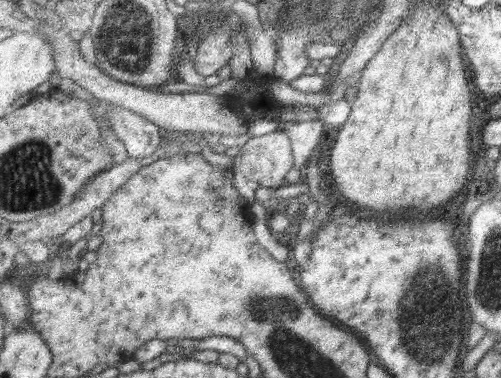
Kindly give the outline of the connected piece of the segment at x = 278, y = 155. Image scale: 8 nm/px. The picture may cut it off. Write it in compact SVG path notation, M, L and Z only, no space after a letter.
M283 123L272 132L247 139L239 147L233 160L231 170L234 174L234 186L250 203L255 201L254 192L258 186L276 189L278 186L286 185L286 176L295 167L292 140L288 136L288 132L284 130Z

